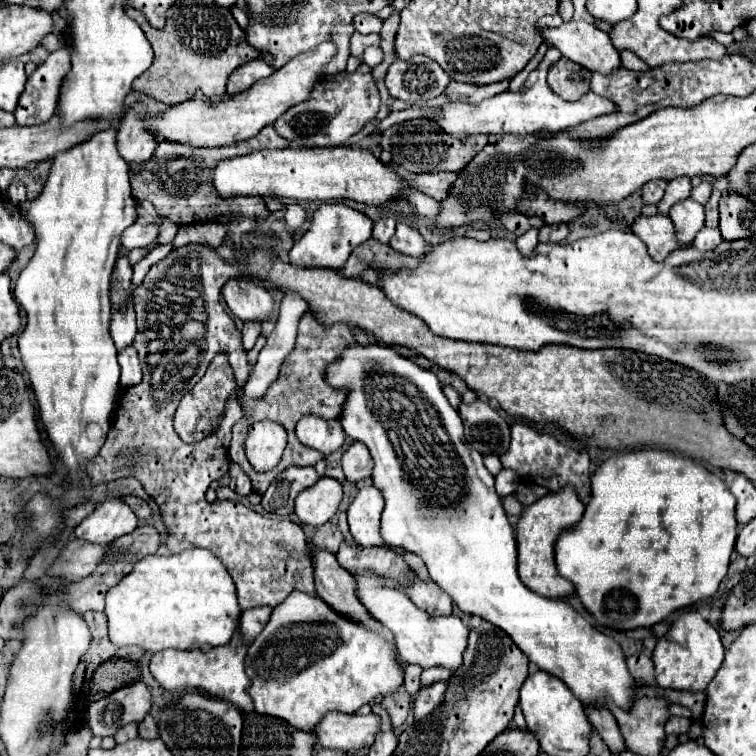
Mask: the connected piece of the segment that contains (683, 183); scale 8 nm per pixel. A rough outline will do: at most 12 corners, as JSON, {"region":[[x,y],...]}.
{"region":[[675,178],[667,184],[657,204],[659,212],[689,198],[689,178]]}

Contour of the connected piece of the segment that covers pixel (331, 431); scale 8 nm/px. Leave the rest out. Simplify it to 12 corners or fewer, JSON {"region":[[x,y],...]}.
{"region":[[303,416],[295,432],[301,444],[323,456],[347,438],[339,420]]}

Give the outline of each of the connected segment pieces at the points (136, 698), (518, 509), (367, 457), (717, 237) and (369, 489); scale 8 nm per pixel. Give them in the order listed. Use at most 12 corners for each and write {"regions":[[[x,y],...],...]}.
{"regions":[[[137,680],[89,704],[95,736],[113,736],[153,708]],[[513,494],[505,496],[503,508],[507,514],[521,514],[523,506]],[[353,442],[343,454],[349,482],[369,478],[373,460],[365,444]],[[703,228],[693,248],[699,252],[715,250],[721,244],[721,232],[717,228]],[[359,490],[347,516],[359,546],[383,544],[379,518],[383,496]]]}

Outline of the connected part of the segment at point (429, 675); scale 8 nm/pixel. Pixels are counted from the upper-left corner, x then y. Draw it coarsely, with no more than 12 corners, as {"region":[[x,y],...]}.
{"region":[[429,668],[421,674],[421,688],[435,682],[447,682],[451,672]]}

